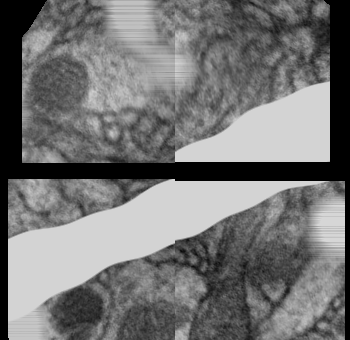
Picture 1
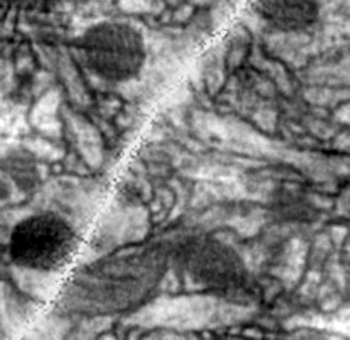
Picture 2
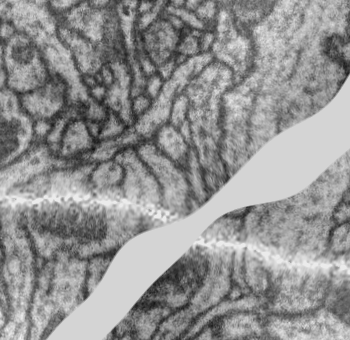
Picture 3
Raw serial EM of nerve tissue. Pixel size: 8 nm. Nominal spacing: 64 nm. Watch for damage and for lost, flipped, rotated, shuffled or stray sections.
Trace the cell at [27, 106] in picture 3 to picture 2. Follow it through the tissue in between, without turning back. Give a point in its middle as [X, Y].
[47, 152]

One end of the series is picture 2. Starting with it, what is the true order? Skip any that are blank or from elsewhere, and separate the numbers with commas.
2, 1, 3

